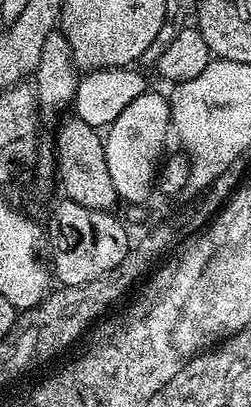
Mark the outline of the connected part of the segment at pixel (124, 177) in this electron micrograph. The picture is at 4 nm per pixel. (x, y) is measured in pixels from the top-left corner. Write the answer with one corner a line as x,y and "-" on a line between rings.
146,90
137,100
122,110
122,114
117,120
107,127
104,136
104,151
106,152
107,171
114,183
117,197
129,205
143,205
148,202
148,198
156,184
158,176
158,163
163,159
163,152
167,138
170,138
171,131
171,103
169,99
158,92

